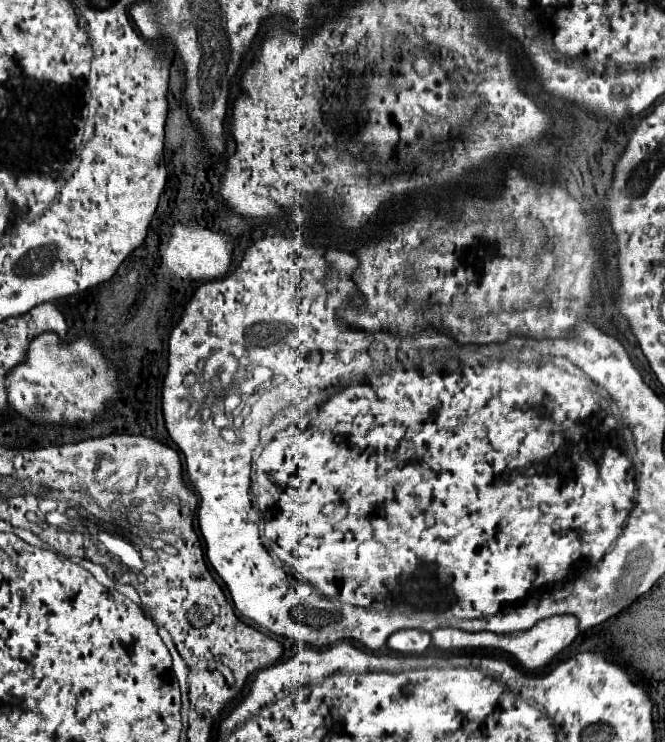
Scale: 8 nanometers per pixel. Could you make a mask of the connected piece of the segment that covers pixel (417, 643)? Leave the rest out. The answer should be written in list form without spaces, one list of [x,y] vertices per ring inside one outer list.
[[[401,629],[387,639],[389,649],[403,655],[421,655],[429,647],[429,643],[431,635],[423,629]]]

